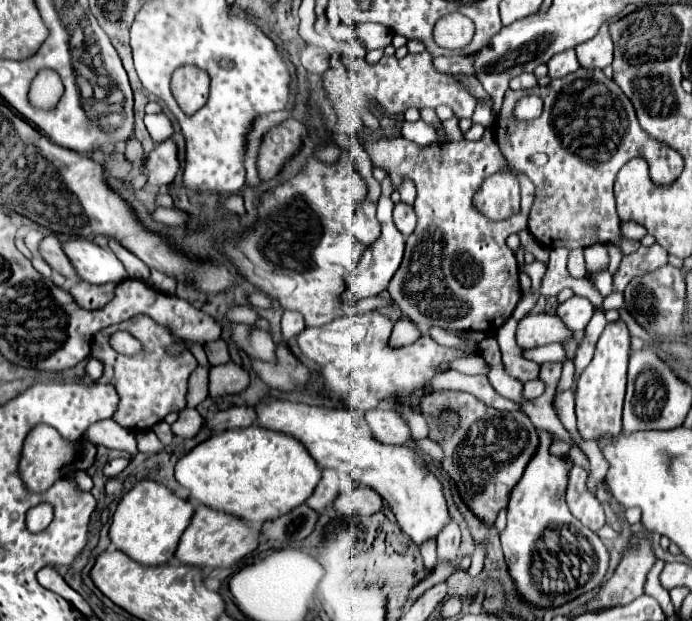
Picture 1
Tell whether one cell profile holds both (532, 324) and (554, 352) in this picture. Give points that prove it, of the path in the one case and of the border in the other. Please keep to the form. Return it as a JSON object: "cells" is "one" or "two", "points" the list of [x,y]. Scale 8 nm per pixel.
{"cells":"two","points":[[522,350],[529,350],[535,347],[540,347],[543,345],[547,345],[547,343],[559,342],[564,344]]}

